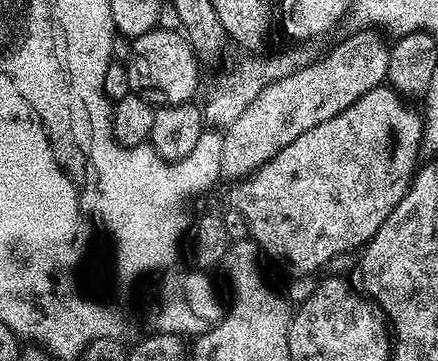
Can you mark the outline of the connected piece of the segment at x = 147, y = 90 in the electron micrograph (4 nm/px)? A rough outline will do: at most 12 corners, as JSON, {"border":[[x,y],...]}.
{"border":[[151,28],[124,58],[151,104],[195,97],[200,67],[177,29]]}

